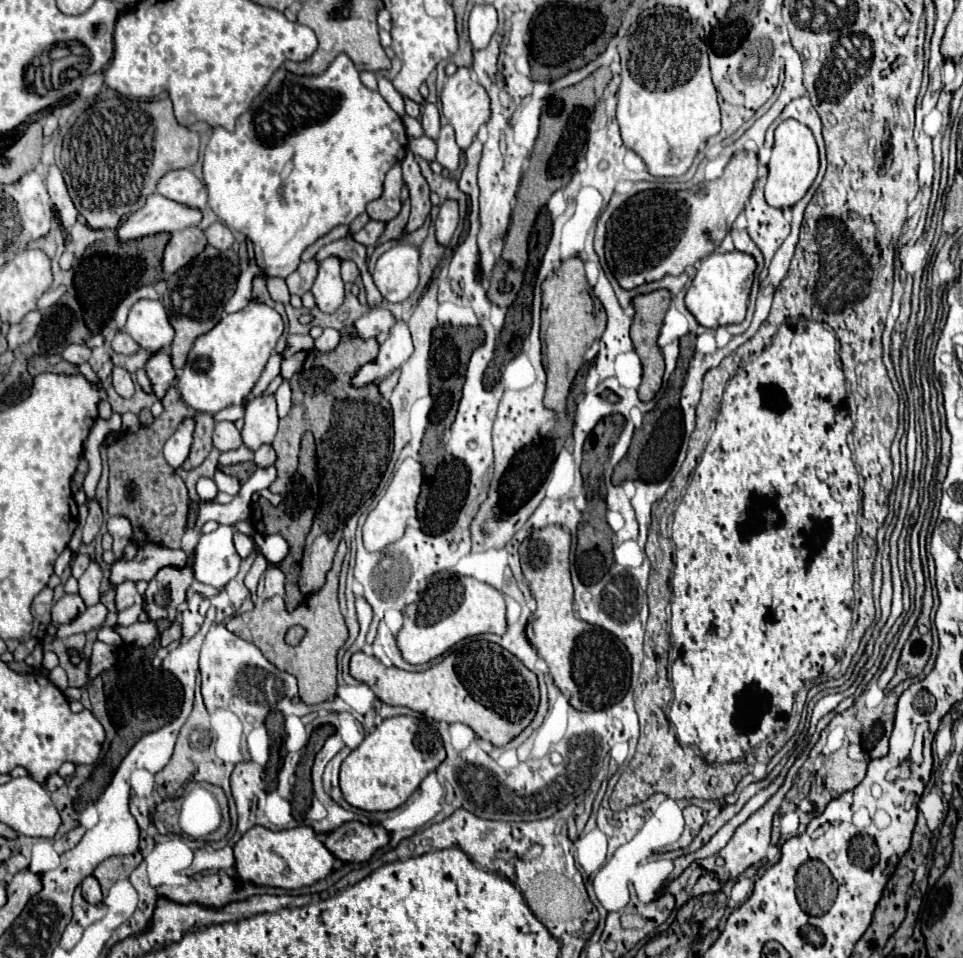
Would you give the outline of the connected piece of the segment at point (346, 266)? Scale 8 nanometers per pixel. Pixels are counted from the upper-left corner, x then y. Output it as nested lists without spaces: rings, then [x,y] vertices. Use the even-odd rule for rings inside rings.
[[[344,260],[342,262],[342,280],[344,282],[354,282],[356,278],[358,278],[358,268],[356,268],[356,264],[352,262],[352,260]]]

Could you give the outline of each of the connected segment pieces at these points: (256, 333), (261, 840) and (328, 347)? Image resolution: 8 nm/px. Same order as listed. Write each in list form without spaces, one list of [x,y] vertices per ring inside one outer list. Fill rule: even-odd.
[[[250,302],[244,310],[234,312],[234,314],[226,314],[210,332],[202,334],[194,342],[192,352],[188,354],[186,366],[182,368],[180,382],[178,382],[178,390],[180,390],[182,400],[186,402],[186,406],[196,410],[196,412],[216,414],[216,412],[220,412],[228,406],[240,404],[252,392],[254,384],[258,382],[270,354],[276,348],[276,342],[278,342],[282,330],[284,330],[284,324],[282,324],[280,314],[274,308],[270,308],[266,304],[260,304],[260,302]]]
[[[264,826],[250,828],[234,846],[234,870],[236,880],[242,884],[272,886],[272,888],[302,888],[326,878],[332,870],[334,856],[318,840],[316,832],[308,826],[298,826],[292,830],[272,832]]]
[[[326,328],[322,332],[320,338],[314,340],[314,350],[318,352],[332,352],[340,342],[340,332],[336,332],[334,328]]]

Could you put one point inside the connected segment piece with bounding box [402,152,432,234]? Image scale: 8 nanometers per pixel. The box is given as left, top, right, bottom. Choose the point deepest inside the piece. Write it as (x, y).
(419, 192)

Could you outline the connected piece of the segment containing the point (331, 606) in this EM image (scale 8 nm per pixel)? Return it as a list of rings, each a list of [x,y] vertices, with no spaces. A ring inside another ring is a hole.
[[[342,540],[338,546],[338,552],[336,552],[336,558],[334,558],[334,566],[330,568],[322,590],[316,592],[314,596],[308,596],[294,612],[288,612],[284,606],[284,600],[274,596],[262,604],[256,604],[254,610],[234,616],[226,624],[226,628],[230,632],[256,644],[262,650],[262,654],[276,668],[280,668],[288,674],[294,674],[298,680],[298,686],[300,686],[300,698],[306,704],[330,702],[336,698],[336,688],[338,688],[336,654],[348,640],[348,628],[346,628],[344,616],[340,614],[340,608],[338,608],[338,578],[340,578],[340,568],[342,568],[342,560],[344,560],[346,552],[348,552],[348,548],[346,548],[346,542]],[[292,624],[300,624],[306,628],[306,636],[302,638],[302,642],[298,646],[288,646],[284,642],[286,630]]]

